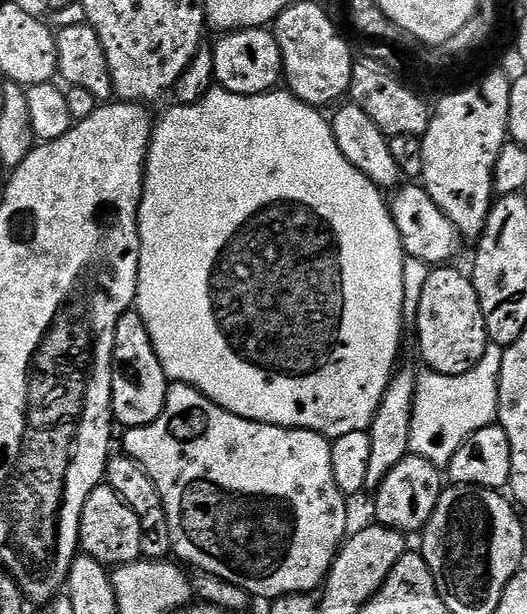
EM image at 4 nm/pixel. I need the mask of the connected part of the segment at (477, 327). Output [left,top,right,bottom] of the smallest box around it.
[417,268,491,376]

